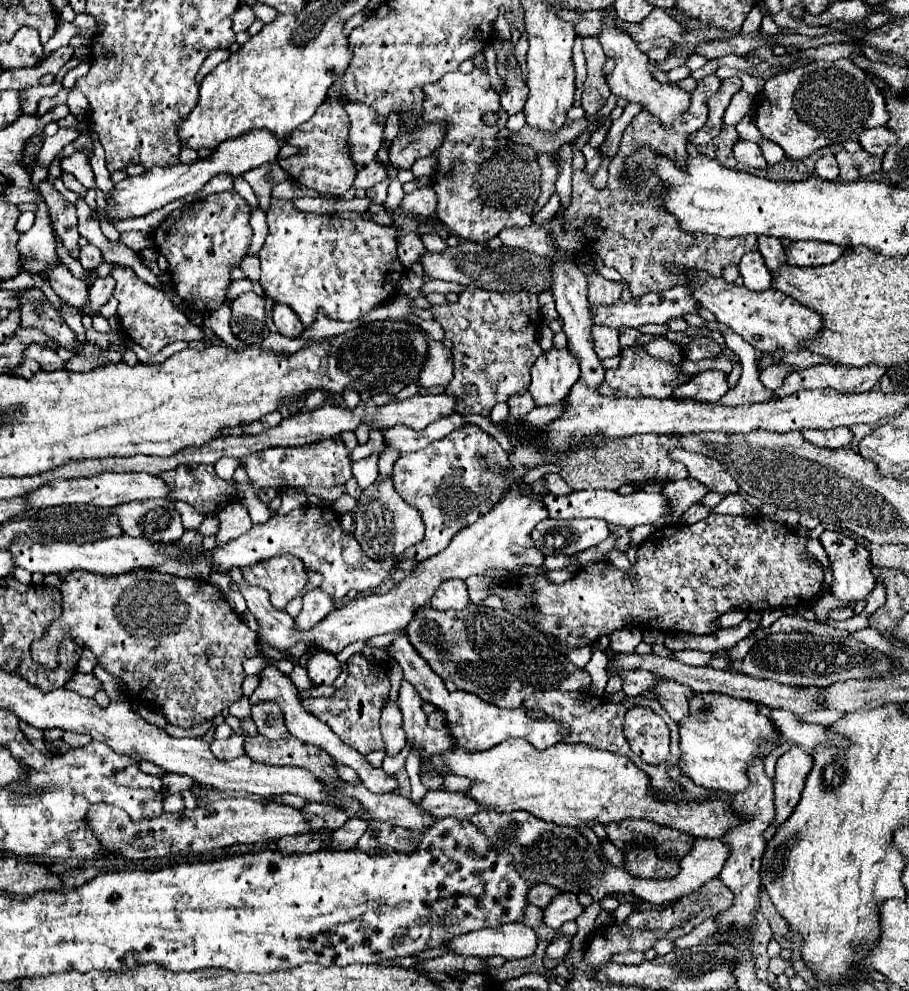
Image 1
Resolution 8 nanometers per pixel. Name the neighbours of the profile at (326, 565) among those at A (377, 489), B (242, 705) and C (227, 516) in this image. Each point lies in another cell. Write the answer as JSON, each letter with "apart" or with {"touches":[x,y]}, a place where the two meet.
{"A":{"touches":[367,555]},"B":"apart","C":{"touches":[236,537]}}

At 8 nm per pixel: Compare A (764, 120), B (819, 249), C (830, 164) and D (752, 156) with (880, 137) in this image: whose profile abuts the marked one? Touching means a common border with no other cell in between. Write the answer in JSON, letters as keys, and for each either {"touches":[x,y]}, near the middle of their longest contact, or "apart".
{"A":{"touches":[869,128]},"B":"apart","C":"apart","D":"apart"}

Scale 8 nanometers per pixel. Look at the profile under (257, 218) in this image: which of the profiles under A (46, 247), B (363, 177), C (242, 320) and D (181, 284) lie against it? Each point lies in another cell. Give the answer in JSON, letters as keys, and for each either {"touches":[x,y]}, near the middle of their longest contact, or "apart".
{"A":"apart","B":"apart","C":"apart","D":{"touches":[251,229]}}

